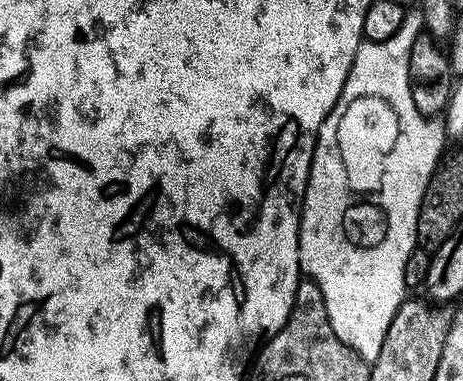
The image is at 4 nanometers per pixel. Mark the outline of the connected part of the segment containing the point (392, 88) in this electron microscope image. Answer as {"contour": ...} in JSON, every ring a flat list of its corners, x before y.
{"contour":[[406,17,402,21,402,29,390,37,390,41,378,41,370,43,361,42,356,50,354,65,346,77,346,85,336,102,334,121,329,121,320,129,318,142,312,154,312,168,308,174,308,184,304,190,304,198,300,209,300,270,311,282,322,289,322,297,326,305,326,313,330,325,336,336,345,343,354,353,358,353,370,365,375,363,378,353,382,353,382,341,386,341,386,331,390,329,390,323,394,321,394,315,406,301,406,288,403,283,406,261,413,250,418,247,416,242,416,226,418,225,418,213,420,202,428,188,430,177,436,171,436,164,442,158,440,146,446,142,441,128,436,127,431,118,419,111,414,105,414,97,410,89,410,45,414,45,416,38,422,33,422,23,419,18]]}

